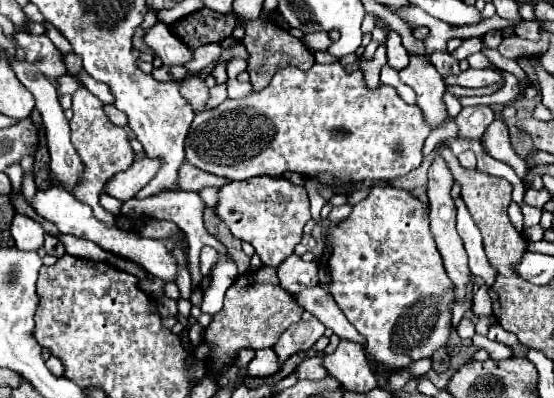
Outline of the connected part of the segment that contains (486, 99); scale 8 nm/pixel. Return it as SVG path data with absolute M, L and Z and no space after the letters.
M503 72L504 85L497 92L491 95L473 96L473 97L461 97L460 103L463 107L476 106L476 105L492 105L502 104L507 105L517 99L518 94L521 92L521 88L518 85L518 79L509 73Z

